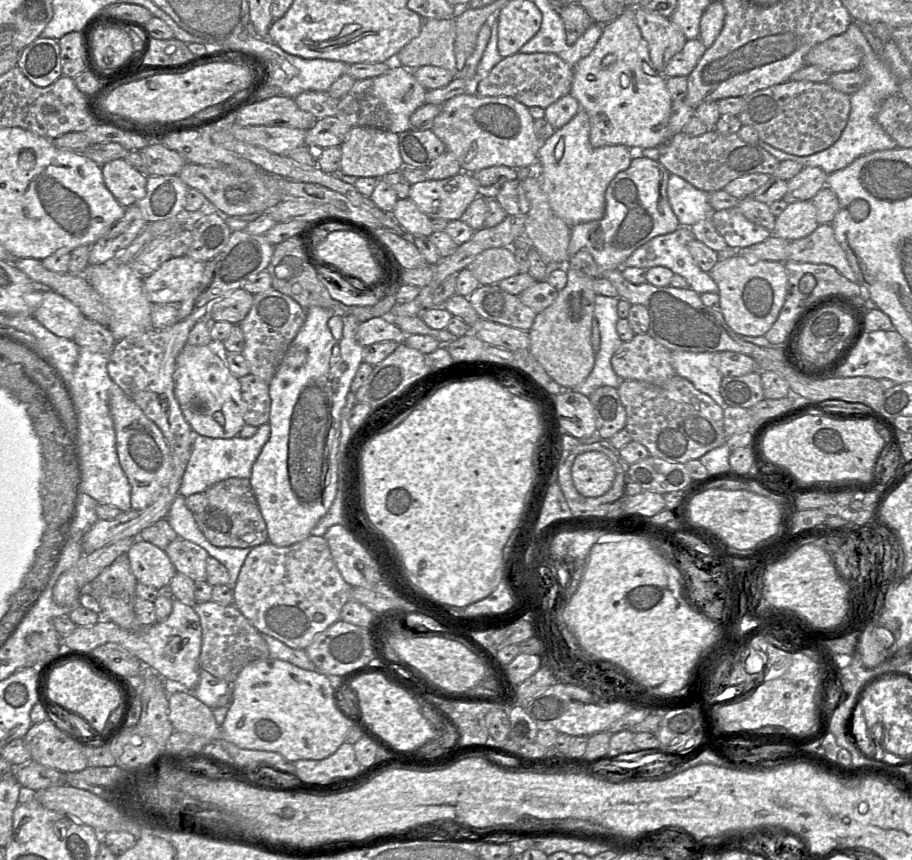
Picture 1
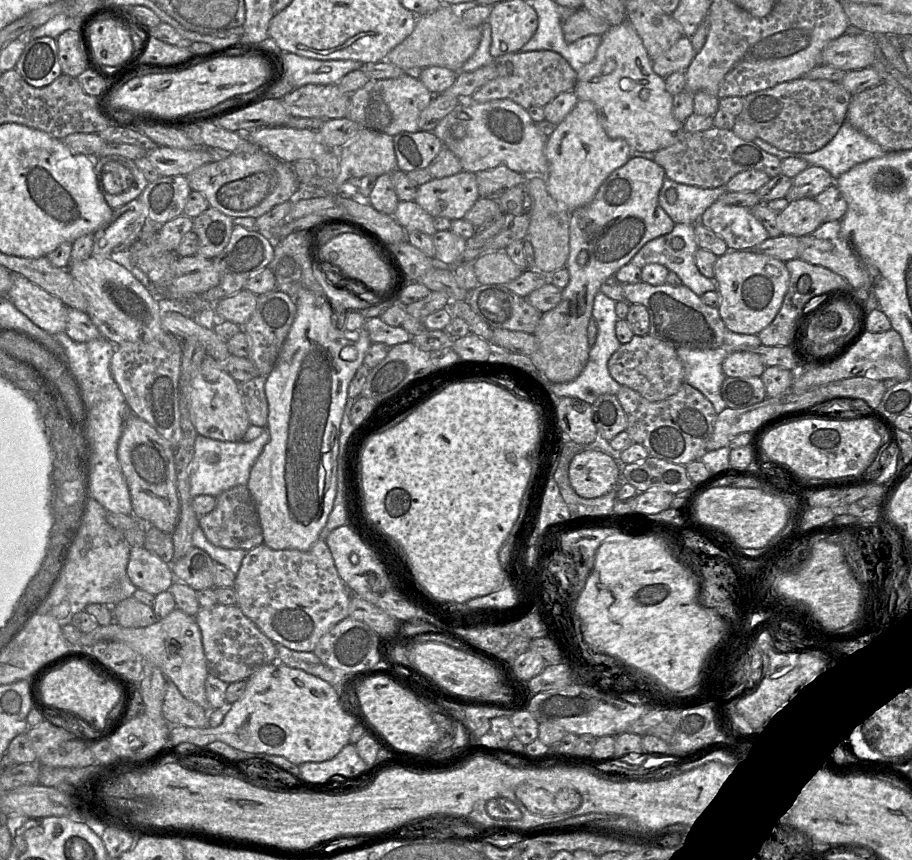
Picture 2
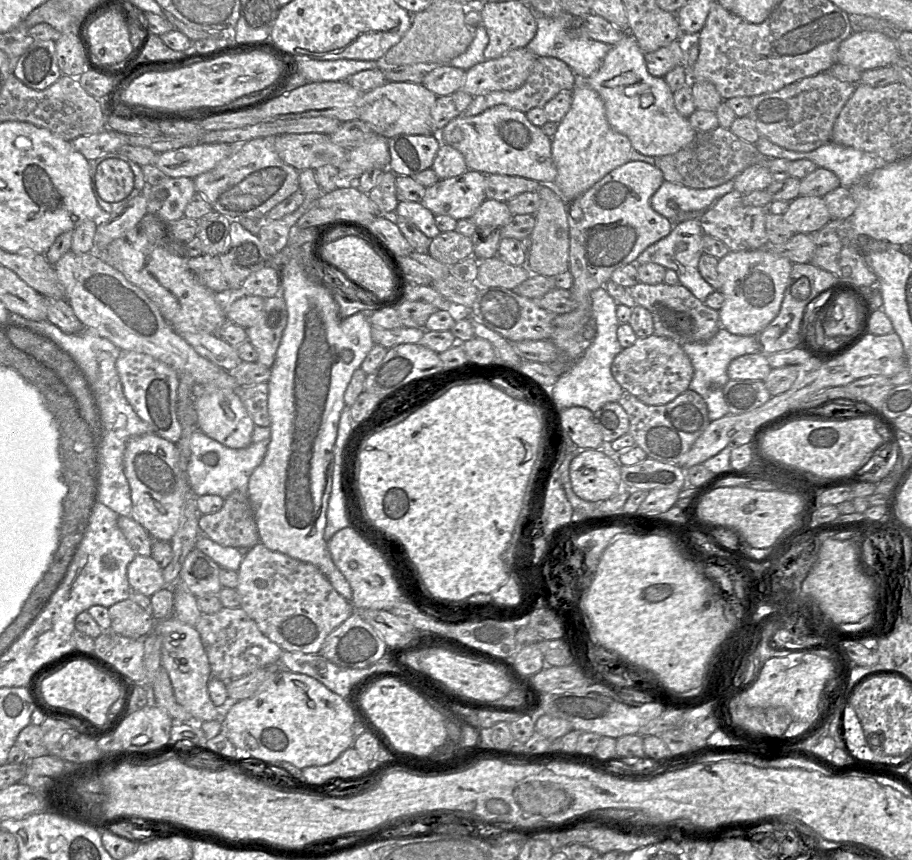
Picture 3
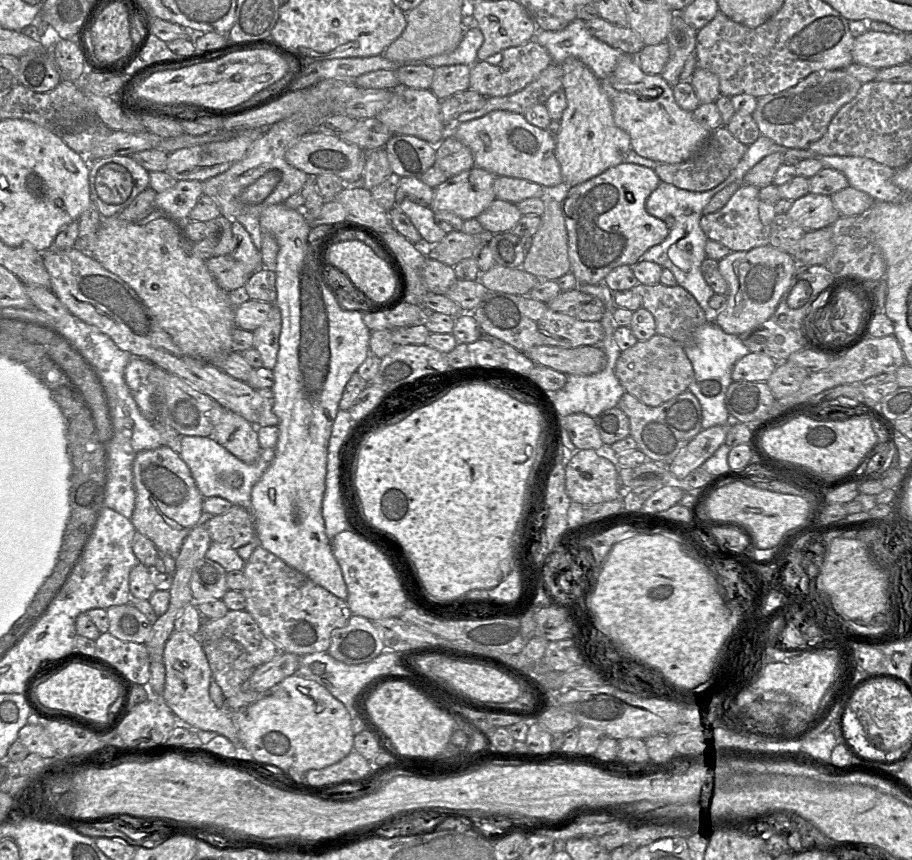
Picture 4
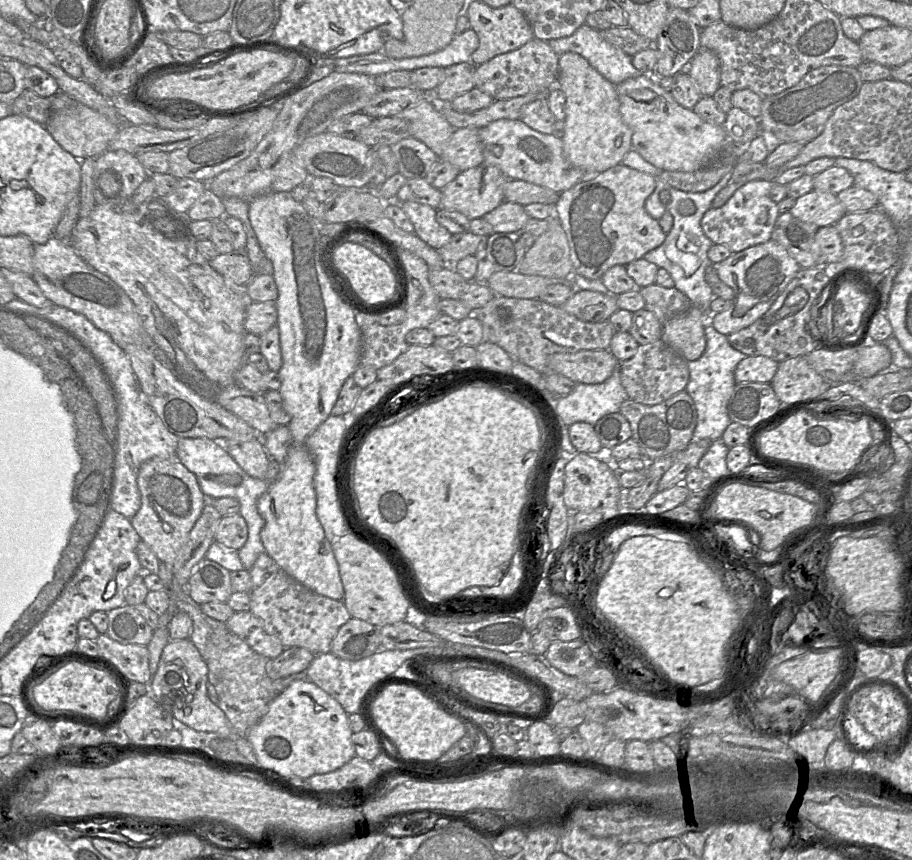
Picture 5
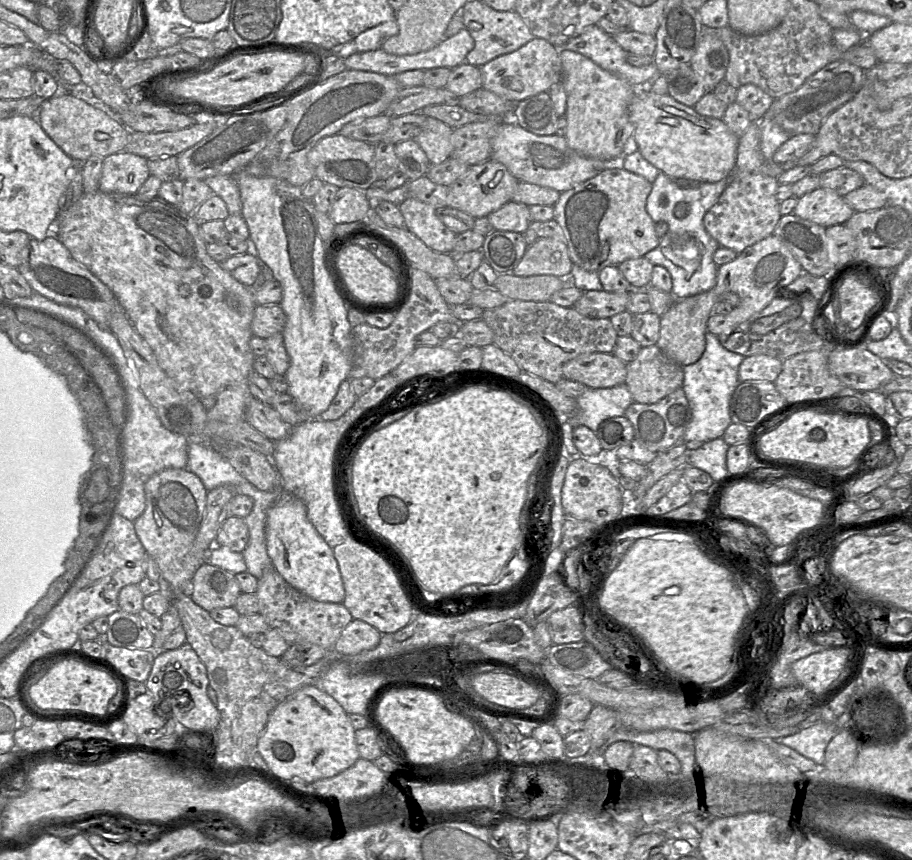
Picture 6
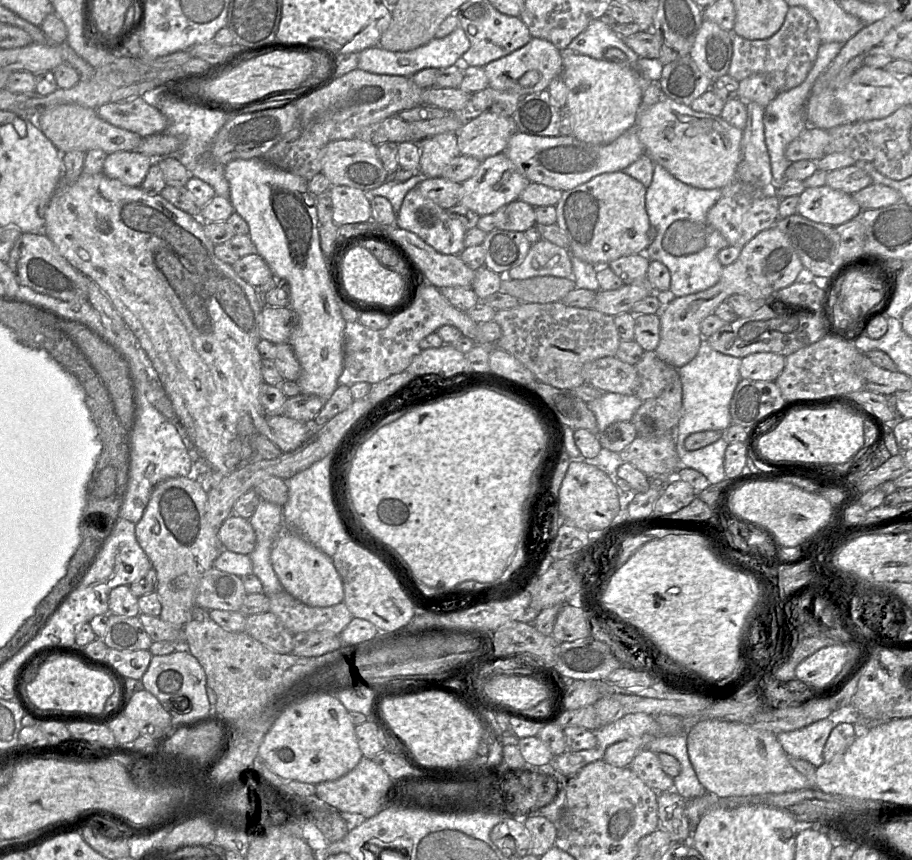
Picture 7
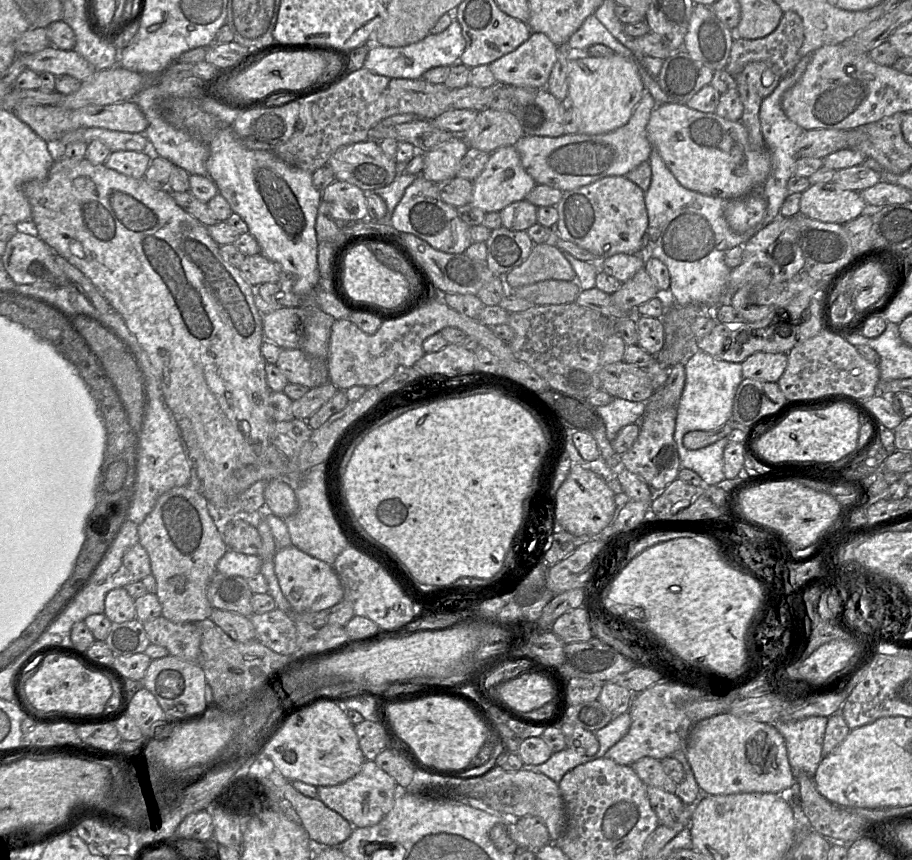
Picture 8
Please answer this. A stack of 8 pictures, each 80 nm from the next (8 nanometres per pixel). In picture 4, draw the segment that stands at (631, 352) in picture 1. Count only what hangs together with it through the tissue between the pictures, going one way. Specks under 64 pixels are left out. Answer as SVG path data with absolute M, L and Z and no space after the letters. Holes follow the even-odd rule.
M655 334L649 340L637 343L621 352L615 366L615 375L625 392L637 398L640 402L651 407L658 407L688 390L694 380L693 366L685 354L682 345L666 336Z

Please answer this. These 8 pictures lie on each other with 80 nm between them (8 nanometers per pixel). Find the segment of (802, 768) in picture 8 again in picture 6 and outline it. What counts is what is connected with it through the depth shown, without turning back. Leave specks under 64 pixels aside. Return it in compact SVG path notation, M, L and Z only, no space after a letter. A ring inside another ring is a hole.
M816 722L794 735L786 736L776 741L813 760L818 766L823 766L825 750L839 729L839 724Z

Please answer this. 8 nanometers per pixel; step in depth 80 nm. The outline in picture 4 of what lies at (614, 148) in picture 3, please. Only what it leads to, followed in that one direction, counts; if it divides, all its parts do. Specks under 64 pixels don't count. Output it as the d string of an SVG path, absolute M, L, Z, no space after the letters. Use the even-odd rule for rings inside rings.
M568 57L561 66L562 90L567 106L555 137L555 157L560 164L564 185L571 188L624 162L631 149L631 139L627 132L616 126L612 105L601 86L601 80L575 57Z

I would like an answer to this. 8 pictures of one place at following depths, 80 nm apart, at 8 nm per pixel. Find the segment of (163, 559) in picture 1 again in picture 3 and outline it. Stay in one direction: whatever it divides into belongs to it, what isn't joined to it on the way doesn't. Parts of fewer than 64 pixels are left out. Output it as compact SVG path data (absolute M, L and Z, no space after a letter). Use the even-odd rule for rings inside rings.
M136 555L128 566L127 575L132 592L148 597L166 587L163 569L151 556Z

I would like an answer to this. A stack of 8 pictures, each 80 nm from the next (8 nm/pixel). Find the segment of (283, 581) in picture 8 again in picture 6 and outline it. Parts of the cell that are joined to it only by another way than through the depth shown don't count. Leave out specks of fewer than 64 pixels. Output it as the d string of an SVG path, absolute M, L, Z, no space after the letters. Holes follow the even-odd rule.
M282 495L267 510L265 537L267 553L274 569L295 589L319 602L343 603L345 589L331 548L307 517L303 502L293 495Z

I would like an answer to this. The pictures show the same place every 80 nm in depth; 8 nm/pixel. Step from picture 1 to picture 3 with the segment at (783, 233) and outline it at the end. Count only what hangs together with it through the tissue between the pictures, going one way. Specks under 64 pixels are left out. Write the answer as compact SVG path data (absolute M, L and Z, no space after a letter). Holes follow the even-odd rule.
M798 196L783 214L794 233L813 233L823 228L832 218L823 197Z

